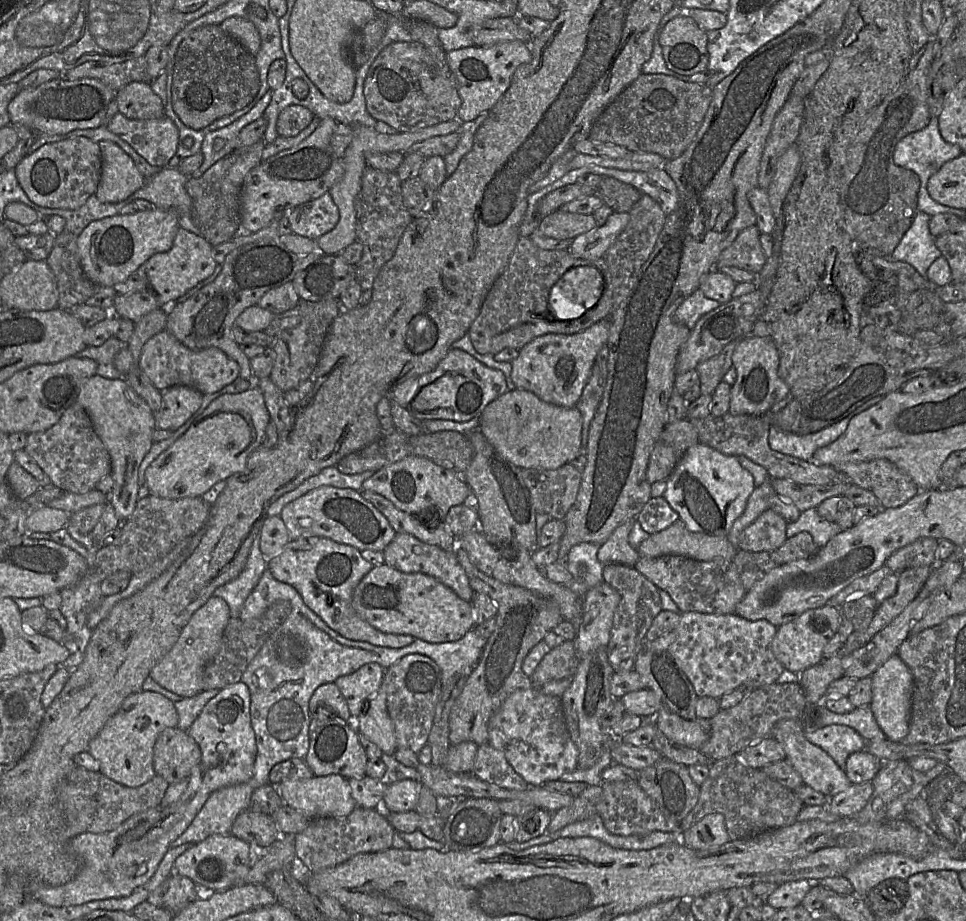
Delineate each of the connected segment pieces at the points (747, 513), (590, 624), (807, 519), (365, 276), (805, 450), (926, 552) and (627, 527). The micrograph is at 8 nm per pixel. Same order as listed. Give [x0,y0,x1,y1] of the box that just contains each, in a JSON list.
[[727,477,776,548],[576,582,620,660],[786,507,843,548],[354,166,412,305],[769,396,883,461],[885,537,939,573],[598,518,640,566]]

